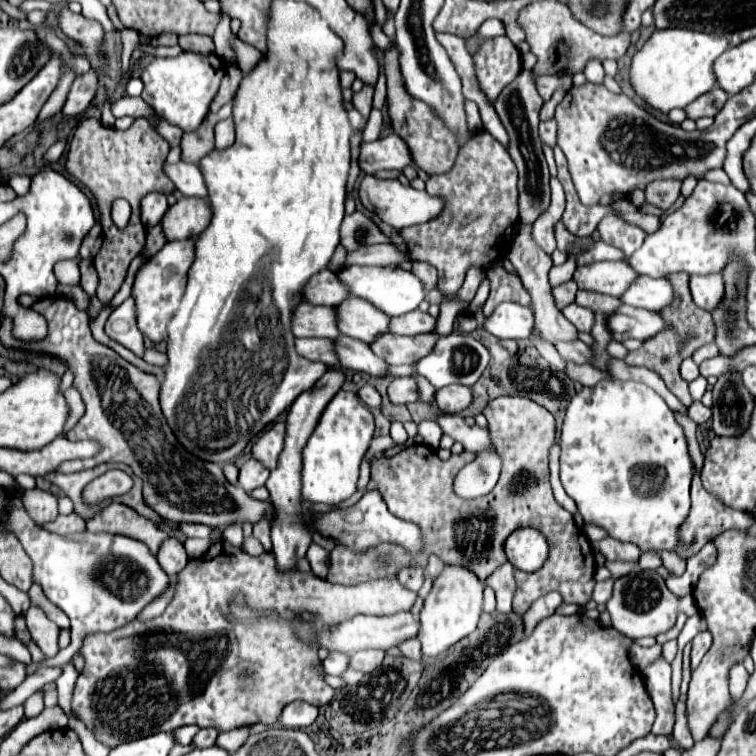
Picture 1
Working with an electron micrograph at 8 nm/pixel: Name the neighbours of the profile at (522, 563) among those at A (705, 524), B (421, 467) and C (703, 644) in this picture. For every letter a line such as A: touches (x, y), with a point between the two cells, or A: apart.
A: apart
B: touches (541, 534)
C: apart

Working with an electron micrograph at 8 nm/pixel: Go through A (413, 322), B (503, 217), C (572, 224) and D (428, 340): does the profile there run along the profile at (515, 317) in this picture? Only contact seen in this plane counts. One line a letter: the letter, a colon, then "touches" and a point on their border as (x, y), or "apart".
A: apart
B: apart
C: apart
D: apart

